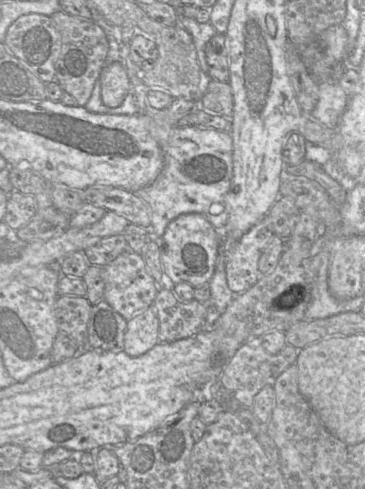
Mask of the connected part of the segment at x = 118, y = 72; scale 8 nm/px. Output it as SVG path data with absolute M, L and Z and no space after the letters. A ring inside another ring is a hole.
M120 62L105 65L100 73L101 99L105 106L119 107L131 88L126 68Z

